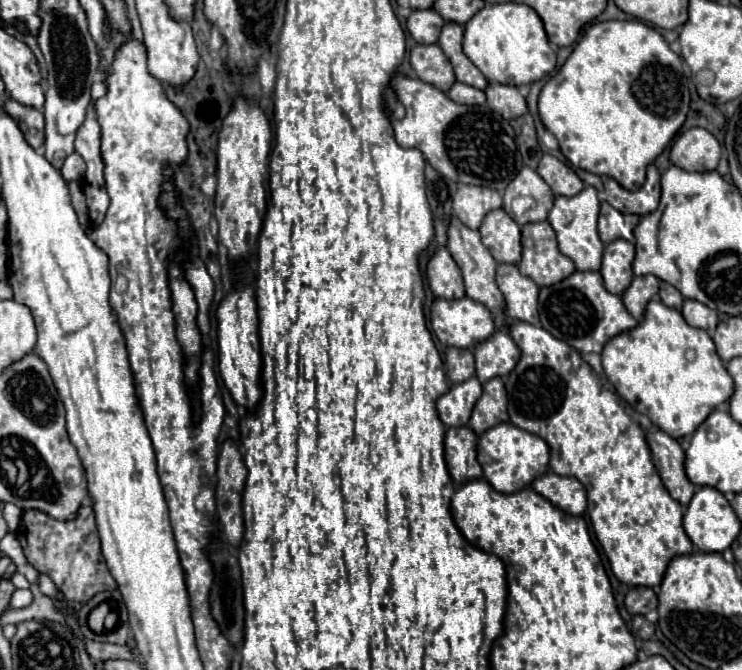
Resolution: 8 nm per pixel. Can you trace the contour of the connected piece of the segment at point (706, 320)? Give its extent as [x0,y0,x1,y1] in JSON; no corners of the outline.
[682,299,718,333]

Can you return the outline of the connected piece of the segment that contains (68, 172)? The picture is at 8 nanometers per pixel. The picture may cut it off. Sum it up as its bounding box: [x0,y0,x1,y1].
[62,153,86,181]

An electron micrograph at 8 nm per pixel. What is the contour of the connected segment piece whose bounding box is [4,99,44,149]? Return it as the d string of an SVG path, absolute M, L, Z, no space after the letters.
M8 99L4 105L4 111L16 119L18 127L24 129L24 137L30 143L30 147L38 149L44 141L44 115L28 105L22 105L14 99Z

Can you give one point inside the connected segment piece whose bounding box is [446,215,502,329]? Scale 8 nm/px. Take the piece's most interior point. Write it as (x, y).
(477, 265)

